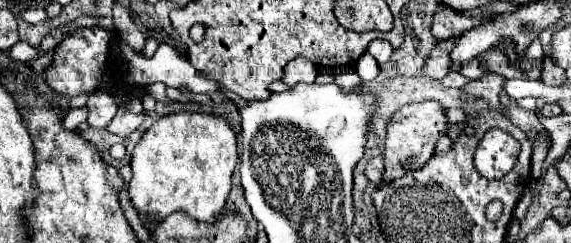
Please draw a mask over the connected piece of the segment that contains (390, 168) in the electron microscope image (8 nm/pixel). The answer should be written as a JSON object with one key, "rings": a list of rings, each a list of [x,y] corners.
{"rings":[[[422,101],[422,103],[412,103],[404,105],[392,121],[388,123],[388,135],[386,135],[386,149],[384,149],[384,181],[392,181],[398,177],[404,177],[408,171],[416,171],[428,163],[428,159],[434,155],[436,141],[442,135],[448,135],[448,117],[446,109],[438,101]]]}

